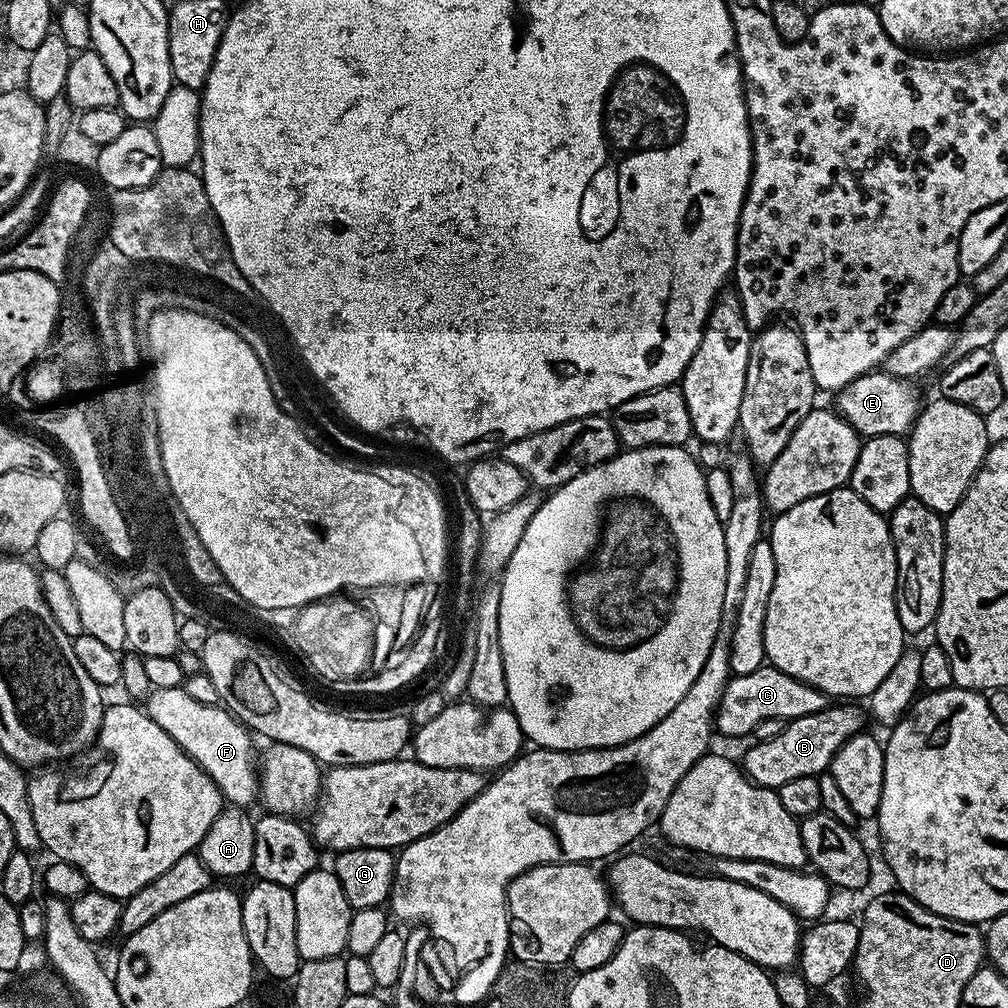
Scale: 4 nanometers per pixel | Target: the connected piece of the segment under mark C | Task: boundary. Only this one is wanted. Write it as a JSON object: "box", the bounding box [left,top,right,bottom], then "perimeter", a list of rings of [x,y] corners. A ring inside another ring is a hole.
{"box":[714,666,829,736],"perimeter":[[[765,666],[754,670],[754,674],[742,674],[729,679],[716,708],[714,728],[722,735],[747,736],[752,734],[764,719],[780,719],[785,722],[797,720],[806,714],[818,714],[829,707],[829,704],[829,697],[814,686],[798,678],[790,678],[790,674],[782,674],[782,670]]]}

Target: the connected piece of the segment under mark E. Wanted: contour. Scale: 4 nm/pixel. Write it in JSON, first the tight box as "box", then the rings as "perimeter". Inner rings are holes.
{"box":[835,370,922,437],"perimeter":[[[883,370],[867,372],[854,382],[850,382],[839,392],[835,393],[835,411],[840,413],[854,430],[859,432],[861,437],[869,436],[899,436],[907,437],[915,426],[916,420],[920,416],[922,409],[922,399],[920,392],[911,379],[891,376]]]}

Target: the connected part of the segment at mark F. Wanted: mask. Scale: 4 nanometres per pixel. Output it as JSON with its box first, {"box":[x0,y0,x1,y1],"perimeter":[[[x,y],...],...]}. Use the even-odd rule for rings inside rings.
{"box":[146,686,258,809],"perimeter":[[[181,686],[170,690],[152,689],[146,697],[146,711],[149,718],[158,722],[158,726],[162,726],[162,730],[166,730],[180,749],[215,782],[229,805],[247,809],[248,804],[257,803],[258,772],[254,767],[254,752],[252,756],[253,737],[227,708],[194,702]]]}

